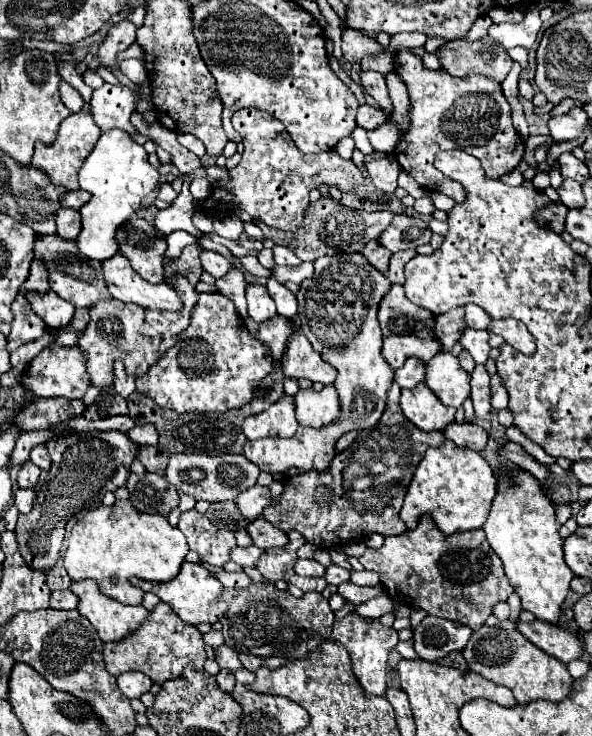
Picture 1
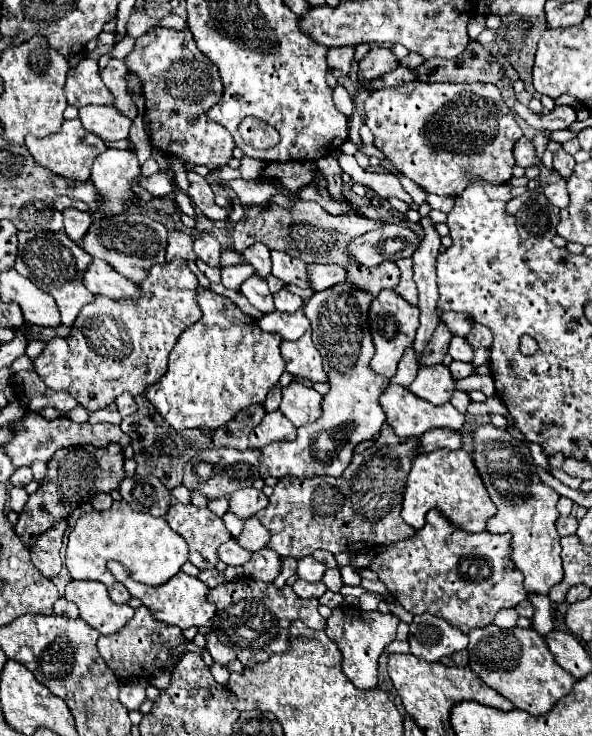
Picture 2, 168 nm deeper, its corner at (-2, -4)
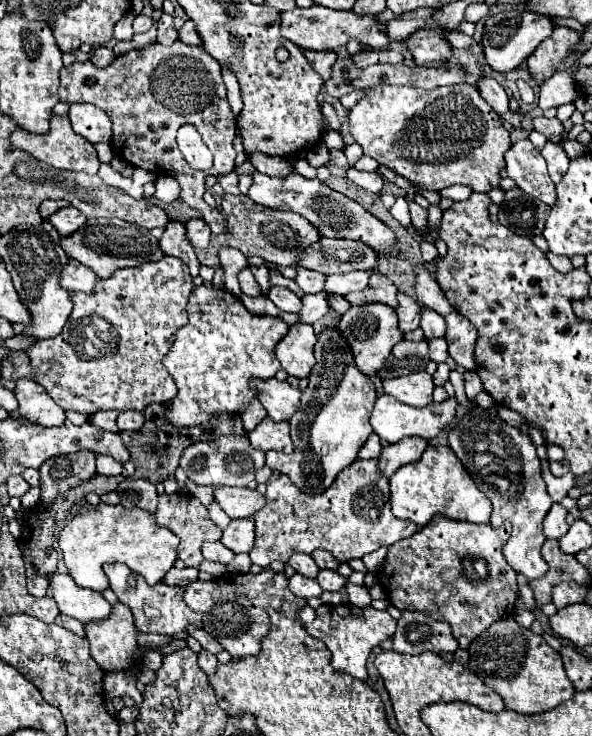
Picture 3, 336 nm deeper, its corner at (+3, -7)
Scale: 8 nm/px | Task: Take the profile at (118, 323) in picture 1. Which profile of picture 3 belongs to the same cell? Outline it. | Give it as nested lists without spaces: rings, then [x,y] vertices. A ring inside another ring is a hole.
[[[164,256],[158,262],[136,268],[122,268],[112,278],[100,280],[94,294],[74,292],[74,310],[62,332],[48,340],[34,342],[28,350],[10,352],[2,362],[2,376],[8,380],[30,378],[46,388],[46,392],[64,410],[80,414],[96,414],[100,410],[144,410],[152,402],[166,402],[174,398],[174,380],[162,368],[162,356],[170,350],[174,334],[188,320],[186,302],[192,290],[192,276],[174,256]]]

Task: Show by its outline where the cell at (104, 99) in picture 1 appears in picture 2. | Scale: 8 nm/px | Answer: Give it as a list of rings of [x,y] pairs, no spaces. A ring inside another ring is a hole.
[[[87,105],[79,109],[79,119],[83,127],[103,141],[119,141],[129,137],[132,120],[125,117],[115,107],[101,107],[101,105]]]

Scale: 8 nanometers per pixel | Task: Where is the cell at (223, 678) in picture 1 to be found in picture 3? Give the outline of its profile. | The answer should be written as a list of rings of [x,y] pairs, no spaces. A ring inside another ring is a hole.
[[[200,652],[200,656],[198,656],[198,666],[202,668],[202,672],[206,674],[206,676],[210,676],[212,672],[216,672],[216,668],[218,668],[218,660],[216,660],[216,656],[214,654],[210,654],[210,652]]]

